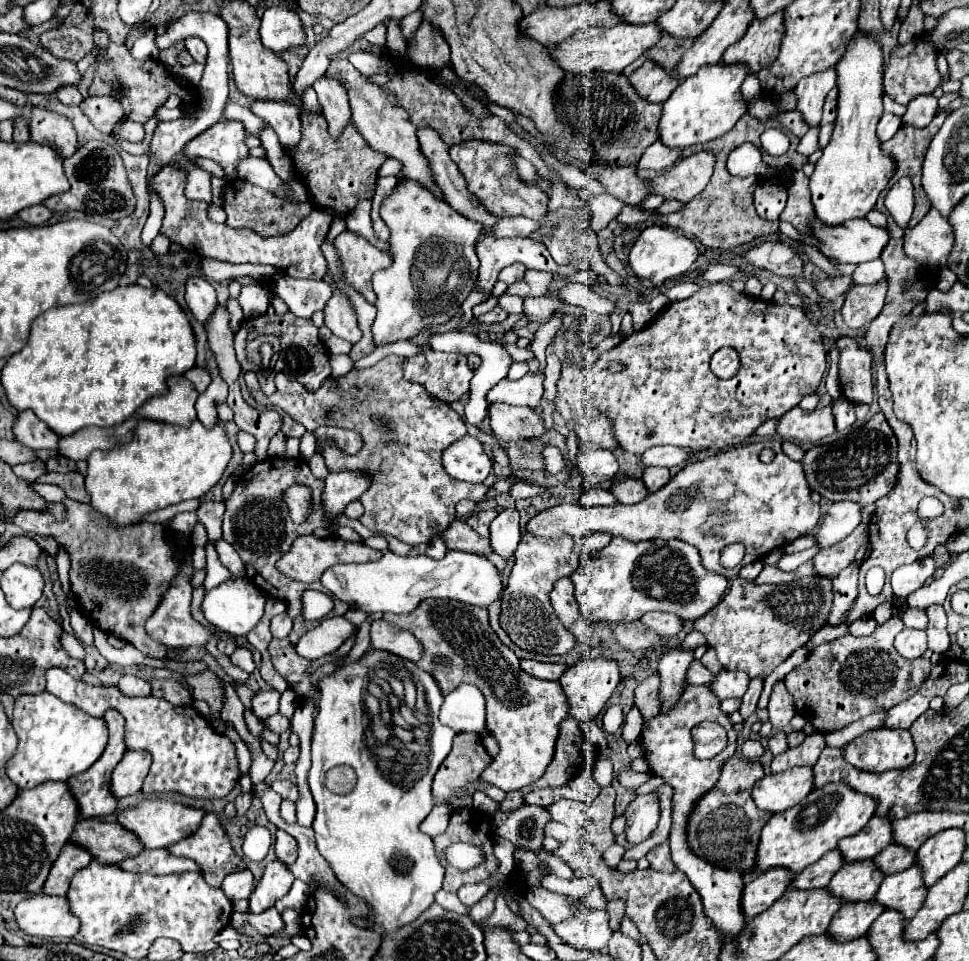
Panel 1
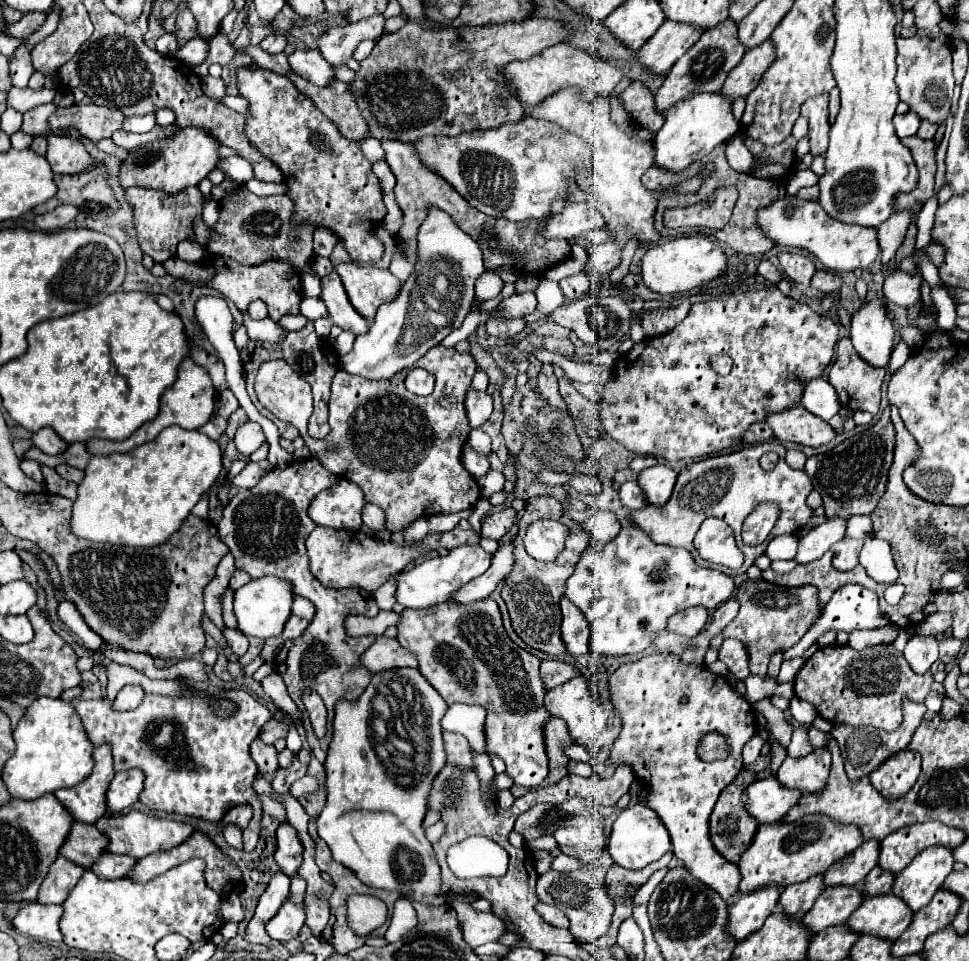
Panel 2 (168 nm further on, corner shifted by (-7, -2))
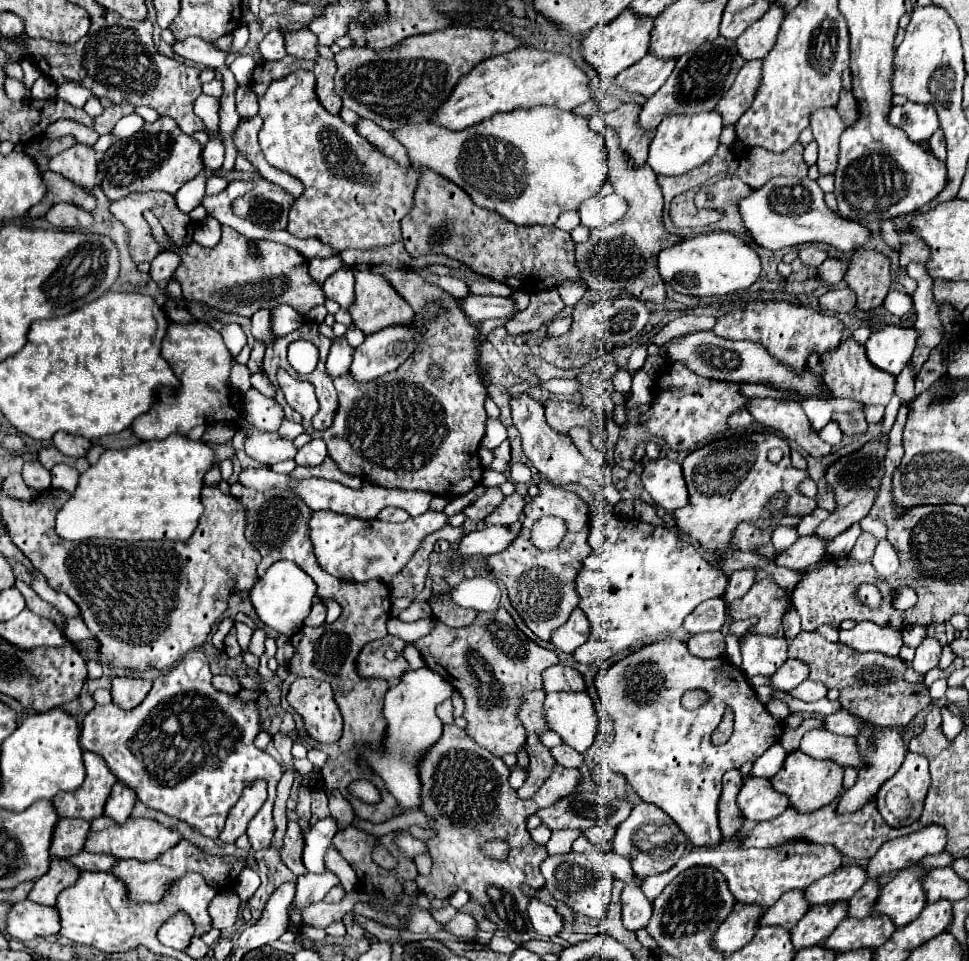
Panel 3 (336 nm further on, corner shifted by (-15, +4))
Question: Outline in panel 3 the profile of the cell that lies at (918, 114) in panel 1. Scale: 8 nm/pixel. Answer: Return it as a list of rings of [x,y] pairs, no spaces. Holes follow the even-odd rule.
[[[938,129],[932,137],[930,137],[930,151],[932,151],[932,155],[936,157],[936,159],[940,159],[940,161],[946,161],[946,141],[944,141],[944,133],[942,133],[942,129]]]

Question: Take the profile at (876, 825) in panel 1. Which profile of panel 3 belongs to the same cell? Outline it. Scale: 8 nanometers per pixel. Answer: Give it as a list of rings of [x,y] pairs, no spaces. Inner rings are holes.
[[[848,865],[838,869],[836,875],[828,875],[812,883],[804,891],[804,897],[810,907],[826,905],[834,901],[848,901],[864,883],[866,883],[866,871],[862,867]]]

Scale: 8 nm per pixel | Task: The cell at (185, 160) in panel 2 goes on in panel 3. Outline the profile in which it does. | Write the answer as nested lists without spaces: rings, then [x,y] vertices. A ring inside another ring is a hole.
[[[160,117],[154,123],[146,123],[132,137],[120,139],[108,151],[104,151],[102,159],[98,161],[98,171],[102,173],[100,187],[110,201],[118,201],[122,197],[128,197],[130,193],[144,193],[144,191],[166,191],[166,193],[174,195],[184,183],[188,183],[202,171],[200,153],[202,153],[202,145],[198,141],[194,141],[190,135],[182,133],[182,129],[176,125],[176,121],[172,121],[170,117]]]

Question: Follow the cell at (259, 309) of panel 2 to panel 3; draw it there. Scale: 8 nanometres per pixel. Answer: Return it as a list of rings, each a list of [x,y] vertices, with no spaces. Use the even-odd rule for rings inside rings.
[[[260,309],[252,315],[252,335],[256,341],[262,341],[266,347],[276,341],[276,335],[270,325],[270,313],[266,309]]]

